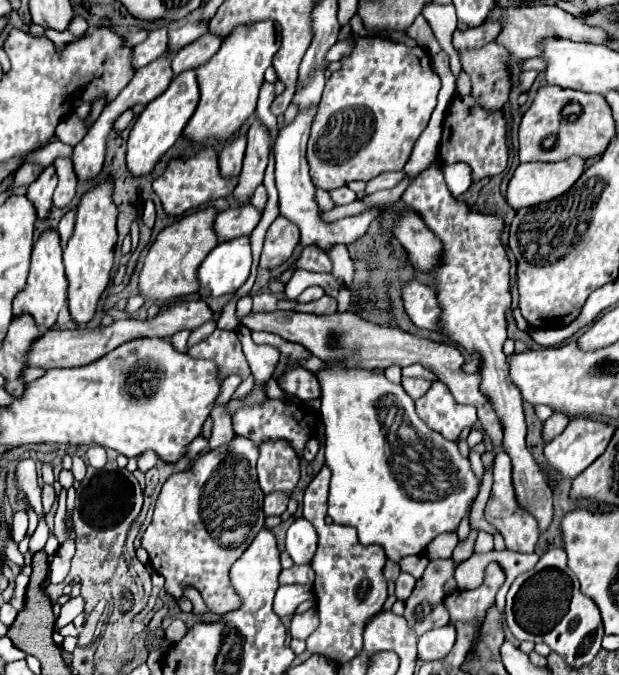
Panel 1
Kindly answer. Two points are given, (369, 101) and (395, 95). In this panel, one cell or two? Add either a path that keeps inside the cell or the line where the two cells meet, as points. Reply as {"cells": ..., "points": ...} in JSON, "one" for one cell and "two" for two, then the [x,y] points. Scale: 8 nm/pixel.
{"cells":"one","points":[[382,102]]}

